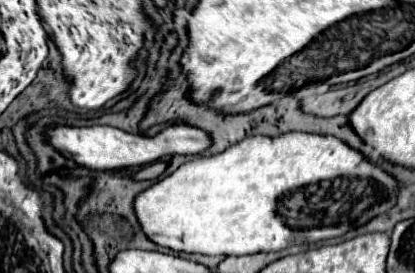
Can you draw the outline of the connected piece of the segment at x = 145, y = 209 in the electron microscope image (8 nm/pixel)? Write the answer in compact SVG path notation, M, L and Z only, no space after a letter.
M287 133L279 137L265 137L255 135L239 141L237 145L227 147L223 153L211 155L211 157L195 157L187 163L183 163L179 169L175 169L171 175L159 179L145 191L135 195L135 217L147 235L149 241L167 247L171 251L183 251L183 253L201 253L201 255L249 255L249 253L261 253L261 251L279 251L289 245L301 245L301 243L313 243L317 239L333 239L345 235L349 229L355 229L359 225L365 225L375 215L387 213L391 209L391 203L395 203L395 197L399 193L397 181L383 173L379 167L363 159L363 155L349 145L343 145L343 141L335 141L333 137L319 137L315 133Z

